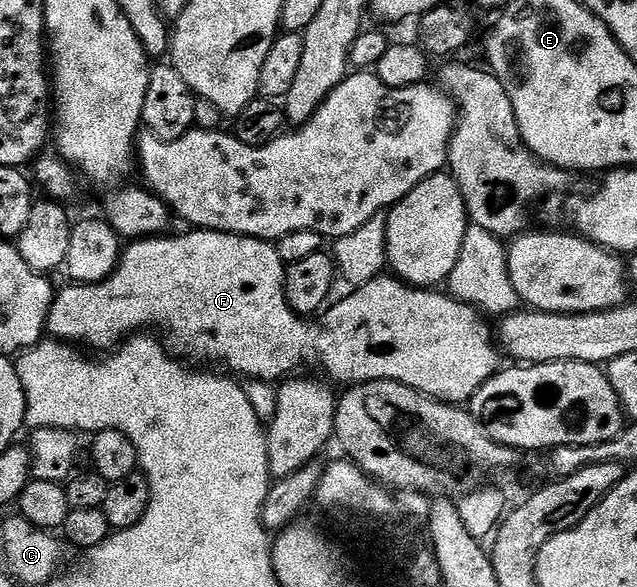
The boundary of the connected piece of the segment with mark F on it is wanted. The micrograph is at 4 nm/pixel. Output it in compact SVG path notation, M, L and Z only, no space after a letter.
M196 228L194 231L187 232L191 233L183 233L180 237L156 235L132 240L130 244L128 244L131 246L129 246L128 249L126 246L126 248L122 250L119 264L116 265L110 277L106 277L104 281L98 281L96 285L71 283L68 284L68 289L60 288L55 294L54 303L51 305L51 313L47 316L47 333L50 334L54 340L64 342L72 347L84 347L83 345L88 345L91 349L107 349L103 351L111 351L114 350L124 338L134 334L136 331L160 329L160 331L155 331L161 334L162 340L166 342L170 352L174 354L176 358L186 359L188 362L191 362L203 361L208 357L209 360L216 361L217 364L224 365L227 369L232 369L232 371L227 370L232 374L240 373L240 375L235 375L243 379L279 383L284 379L290 378L292 375L298 374L300 370L302 370L299 368L302 367L304 361L305 364L312 365L315 369L324 369L324 371L328 373L326 376L330 378L332 382L340 381L343 387L363 385L367 381L399 381L401 384L408 385L409 388L417 390L418 393L425 394L426 397L434 397L436 401L442 401L444 403L470 402L473 394L477 392L490 377L500 372L501 364L499 365L499 357L501 358L501 353L497 348L496 342L493 340L492 326L490 329L490 327L483 322L483 320L485 320L484 314L471 305L455 300L454 297L448 295L446 292L432 291L427 287L408 285L406 281L401 281L394 275L382 275L373 278L371 282L365 283L354 291L348 292L349 295L344 301L337 302L338 300L336 300L318 319L304 319L300 317L299 314L294 313L289 307L287 296L285 295L285 283L283 282L285 266L277 255L277 251L272 242L262 241L259 237L242 237L236 233L218 233L216 229Z

